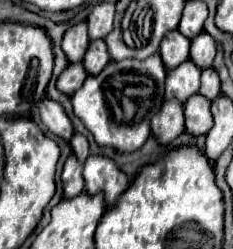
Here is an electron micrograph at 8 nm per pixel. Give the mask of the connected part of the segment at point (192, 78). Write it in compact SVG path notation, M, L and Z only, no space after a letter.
M183 61L183 65L167 71L165 81L165 99L177 99L185 103L191 95L199 91L201 69L193 61Z

